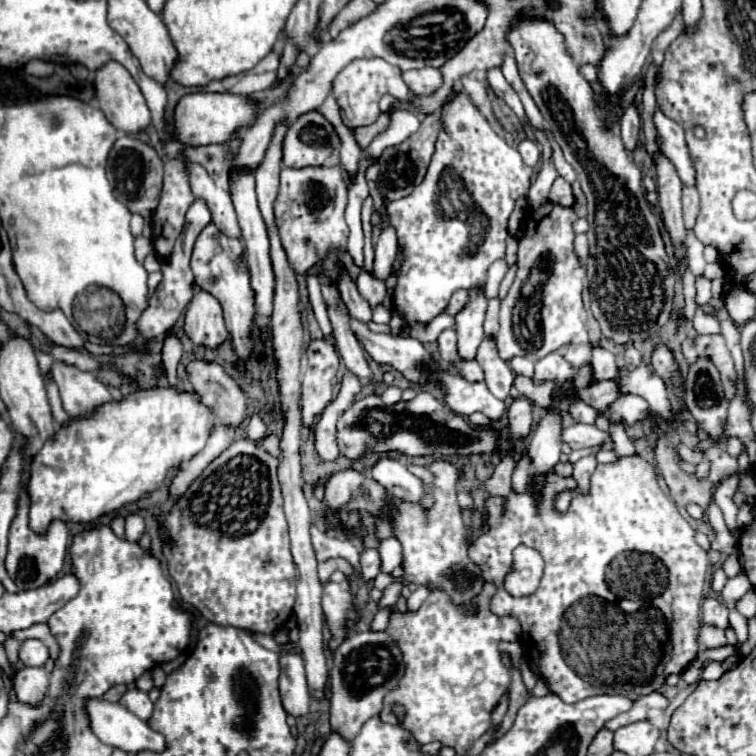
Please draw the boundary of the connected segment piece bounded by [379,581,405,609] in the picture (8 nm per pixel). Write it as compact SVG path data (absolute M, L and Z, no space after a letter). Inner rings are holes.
M399 581L391 583L391 585L383 591L383 597L381 597L381 601L379 601L379 607L383 609L383 607L389 607L389 605L395 605L397 599L399 599L399 595L401 595L401 589L403 589L403 587L405 587L405 585L399 583Z

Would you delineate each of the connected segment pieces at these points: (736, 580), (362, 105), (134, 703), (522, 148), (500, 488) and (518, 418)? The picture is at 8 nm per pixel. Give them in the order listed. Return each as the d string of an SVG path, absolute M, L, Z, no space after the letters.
M744 572L733 578L729 578L725 589L723 589L723 593L721 593L723 599L725 599L725 603L729 605L729 609L735 609L735 601L737 601L747 589L751 589L751 583L749 583L749 579Z
M355 59L333 81L333 97L341 109L343 123L351 131L377 121L381 115L379 99L387 93L393 97L409 97L409 87L401 77L401 69L383 59Z
M129 689L119 703L125 705L131 713L135 713L141 721L149 721L149 717L153 715L153 701L147 697L147 693L139 689Z
M523 139L521 143L517 143L517 151L521 153L523 161L529 165L529 167L535 167L539 163L539 157L541 157L541 151L539 151L539 145L531 139Z
M505 455L501 459L501 463L497 465L493 477L487 481L487 491L491 495L499 495L499 497L507 497L511 493L511 473L515 469L515 463L509 455Z
M519 397L511 403L507 409L509 425L511 425L511 435L513 437L525 437L531 427L531 401L525 397Z

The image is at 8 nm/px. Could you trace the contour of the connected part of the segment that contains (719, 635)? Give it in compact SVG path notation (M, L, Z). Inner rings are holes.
M701 625L701 633L699 633L699 643L703 649L713 649L713 647L721 647L725 645L725 631L717 629L717 627L707 627Z

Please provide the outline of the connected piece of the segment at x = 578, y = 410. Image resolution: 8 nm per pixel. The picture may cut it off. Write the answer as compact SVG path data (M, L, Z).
M581 399L575 401L575 403L569 407L569 413L571 413L571 417L573 417L575 421L587 423L587 425L593 425L595 419L597 419L597 415L599 415L599 411L595 411L591 405L583 403Z

